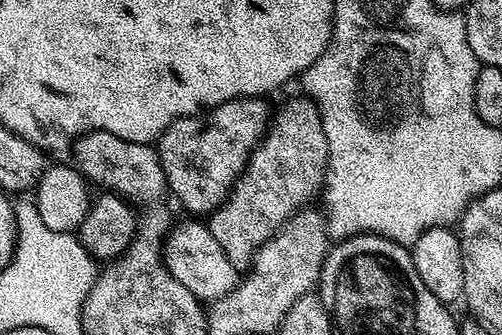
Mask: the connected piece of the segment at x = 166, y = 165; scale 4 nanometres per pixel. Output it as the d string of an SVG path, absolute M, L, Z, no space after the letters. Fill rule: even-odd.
M234 98L225 104L216 106L194 118L179 118L158 140L157 149L161 168L165 172L167 189L170 197L176 198L191 216L210 216L235 187L235 181L243 174L251 153L258 146L259 141L266 134L268 125L273 117L272 107L267 107L268 99L261 98Z

